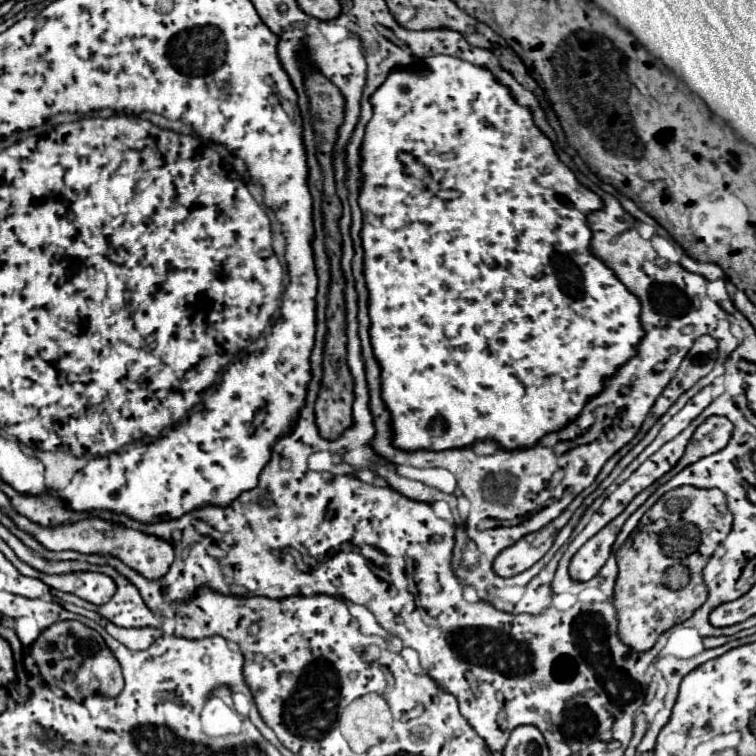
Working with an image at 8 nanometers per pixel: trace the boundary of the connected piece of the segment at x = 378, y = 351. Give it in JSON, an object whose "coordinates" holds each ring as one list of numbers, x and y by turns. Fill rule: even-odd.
{"coordinates":[[431,55,421,59,417,67,395,67,395,71,387,75,383,85,369,97,369,101,373,105,373,117,365,127,363,145,359,149,363,183,357,201,363,211,363,219,375,215,381,221,381,227,371,227,369,223,363,225,361,243,365,251,365,285,369,289,369,335,375,359,381,367,381,399,391,415,391,445,399,447,401,451,447,451,469,447,475,441,495,441,503,451,531,449,539,439,543,439,543,435,555,433,575,421,583,407,603,391,605,379,615,375,625,361,637,355,637,345,645,335,639,299,591,251,591,229,587,227,587,215,601,209,603,201,599,195,583,187,573,171,557,157,551,141,533,123,531,109,519,105,509,87,499,83,485,67,477,67,449,55],[403,151,409,151,417,157,417,161,429,167,433,179,441,183,442,189,457,189,451,191,453,197,437,197,433,191,427,191,419,179,403,171,403,163,399,161,399,153]]}

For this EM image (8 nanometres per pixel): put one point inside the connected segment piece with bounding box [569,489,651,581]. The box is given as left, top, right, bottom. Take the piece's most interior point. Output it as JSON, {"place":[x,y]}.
{"place":[591,557]}

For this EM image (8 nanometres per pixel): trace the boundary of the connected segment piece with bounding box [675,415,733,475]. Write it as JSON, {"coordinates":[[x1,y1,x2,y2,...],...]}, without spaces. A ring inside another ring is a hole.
{"coordinates":[[713,415,707,421,703,421,695,429,695,433,693,433,685,453,683,453,683,457,679,459,681,463,675,465,675,475,681,469,685,469,687,465,699,461,701,457,707,457,711,453,721,451,729,443,731,433,733,433,733,423,727,417,715,417]]}

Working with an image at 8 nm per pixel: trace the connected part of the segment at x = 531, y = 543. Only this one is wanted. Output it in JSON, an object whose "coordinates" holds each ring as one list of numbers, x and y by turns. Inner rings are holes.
{"coordinates":[[573,507,563,511,563,515,559,515,555,523,549,523,547,527,543,527,543,531,535,531,535,535,525,535,523,539,519,539,519,543,503,549,493,563,495,573,501,577,511,577,535,565,549,551,559,529,569,521,571,513,573,513]]}

